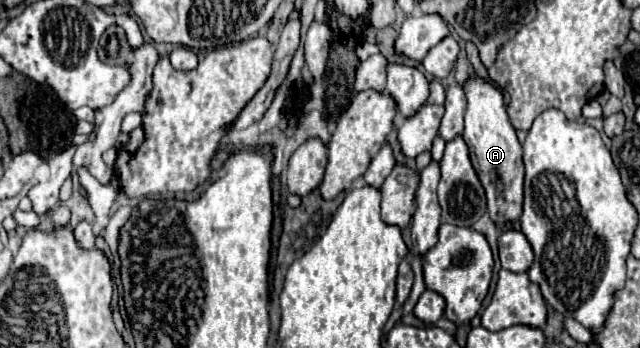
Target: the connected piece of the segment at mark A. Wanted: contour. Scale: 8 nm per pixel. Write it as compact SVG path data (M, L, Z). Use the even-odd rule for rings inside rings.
M472 76L464 86L466 92L466 116L464 116L464 132L462 138L470 148L472 166L486 190L488 198L488 214L498 228L504 228L510 222L516 222L522 214L522 198L524 198L524 164L522 164L522 146L516 138L516 130L512 128L502 94L490 82Z

